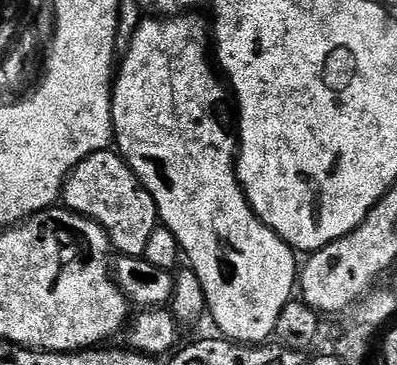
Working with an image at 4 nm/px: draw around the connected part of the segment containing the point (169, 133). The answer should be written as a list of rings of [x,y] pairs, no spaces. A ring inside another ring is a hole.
[[[147,16],[142,19],[139,26],[132,34],[131,41],[126,43],[124,52],[121,54],[121,61],[117,66],[117,73],[113,78],[111,88],[111,119],[115,129],[114,145],[118,153],[123,155],[127,166],[139,177],[149,196],[153,196],[155,207],[159,209],[159,220],[162,225],[177,236],[180,251],[189,261],[190,269],[197,272],[197,280],[201,280],[201,288],[205,288],[205,300],[207,301],[207,314],[215,321],[215,326],[220,335],[228,342],[237,342],[245,346],[254,346],[268,341],[275,333],[277,316],[281,316],[281,308],[292,301],[297,290],[297,262],[295,266],[296,251],[292,250],[283,239],[278,238],[265,223],[256,216],[253,208],[247,202],[243,186],[239,182],[239,175],[235,173],[237,161],[237,138],[229,127],[223,123],[223,114],[229,106],[229,90],[221,81],[212,59],[209,57],[209,46],[203,43],[203,30],[195,22],[186,22],[183,16]]]

